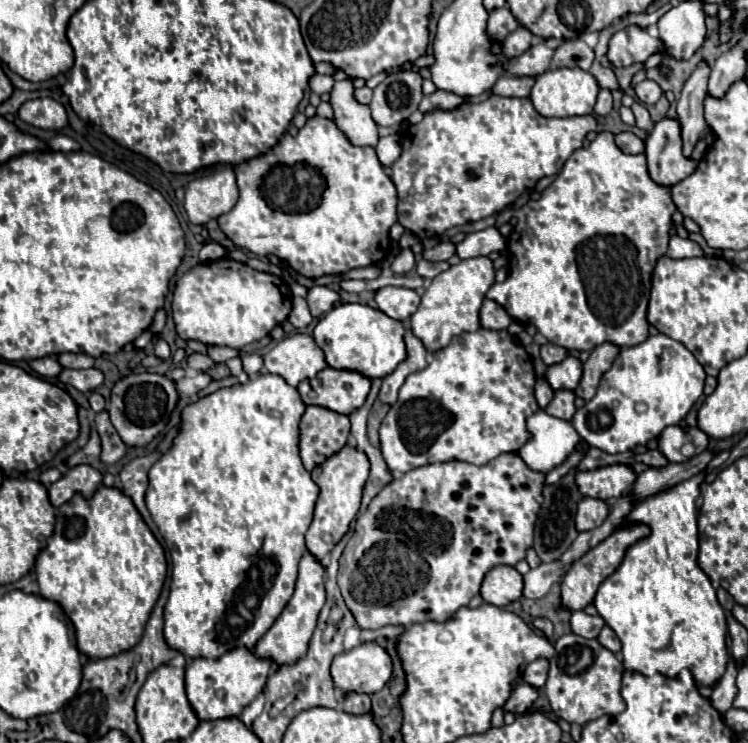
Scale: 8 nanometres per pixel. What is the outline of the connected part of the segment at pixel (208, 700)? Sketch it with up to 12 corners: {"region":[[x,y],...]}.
{"region":[[245,646],[187,664],[201,720],[239,716],[263,690],[269,658]]}

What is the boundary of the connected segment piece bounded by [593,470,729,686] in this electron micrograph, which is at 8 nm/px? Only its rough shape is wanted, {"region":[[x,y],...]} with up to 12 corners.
{"region":[[703,470],[643,500],[593,604],[623,664],[725,674],[725,610],[697,568]]}

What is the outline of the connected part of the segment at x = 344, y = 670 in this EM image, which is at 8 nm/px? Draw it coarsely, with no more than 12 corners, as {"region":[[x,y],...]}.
{"region":[[377,642],[333,658],[345,692],[379,692],[393,660]]}

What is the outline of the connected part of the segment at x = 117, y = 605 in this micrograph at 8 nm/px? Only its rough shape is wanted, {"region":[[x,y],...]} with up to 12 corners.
{"region":[[99,486],[57,508],[39,594],[79,650],[141,638],[163,546],[133,500]]}

